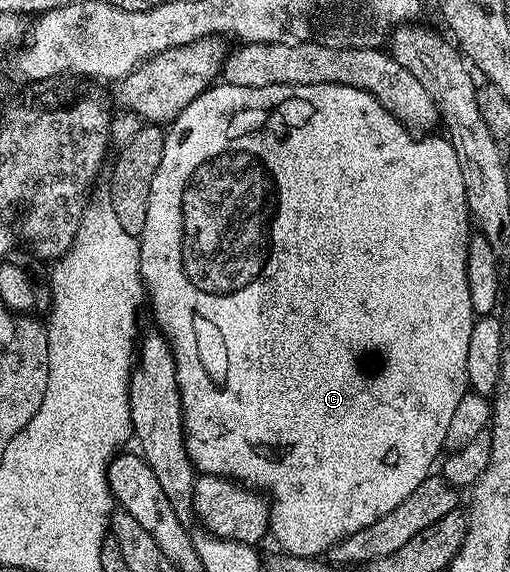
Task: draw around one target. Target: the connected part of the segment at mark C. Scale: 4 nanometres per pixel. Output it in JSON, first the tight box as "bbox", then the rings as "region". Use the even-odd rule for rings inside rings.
{"bbox":[139,82,475,556],"region":[[[217,82],[206,92],[199,94],[168,125],[163,142],[163,159],[155,178],[151,178],[151,198],[147,202],[147,222],[139,237],[141,242],[141,278],[144,291],[153,299],[153,312],[161,323],[160,331],[173,347],[177,367],[177,381],[181,395],[181,409],[185,423],[185,445],[198,473],[206,476],[227,476],[246,486],[252,486],[271,497],[269,526],[271,536],[277,539],[278,549],[291,556],[316,556],[328,553],[329,547],[343,538],[371,526],[383,514],[391,514],[419,482],[426,480],[434,471],[445,448],[447,426],[455,415],[459,398],[467,395],[467,342],[471,342],[471,330],[475,313],[471,306],[471,290],[467,290],[467,246],[471,235],[471,217],[467,206],[467,194],[463,190],[463,170],[459,170],[459,158],[453,144],[444,135],[421,134],[416,140],[410,129],[396,120],[386,108],[367,90],[342,84],[276,84],[275,86],[231,86]]]}

